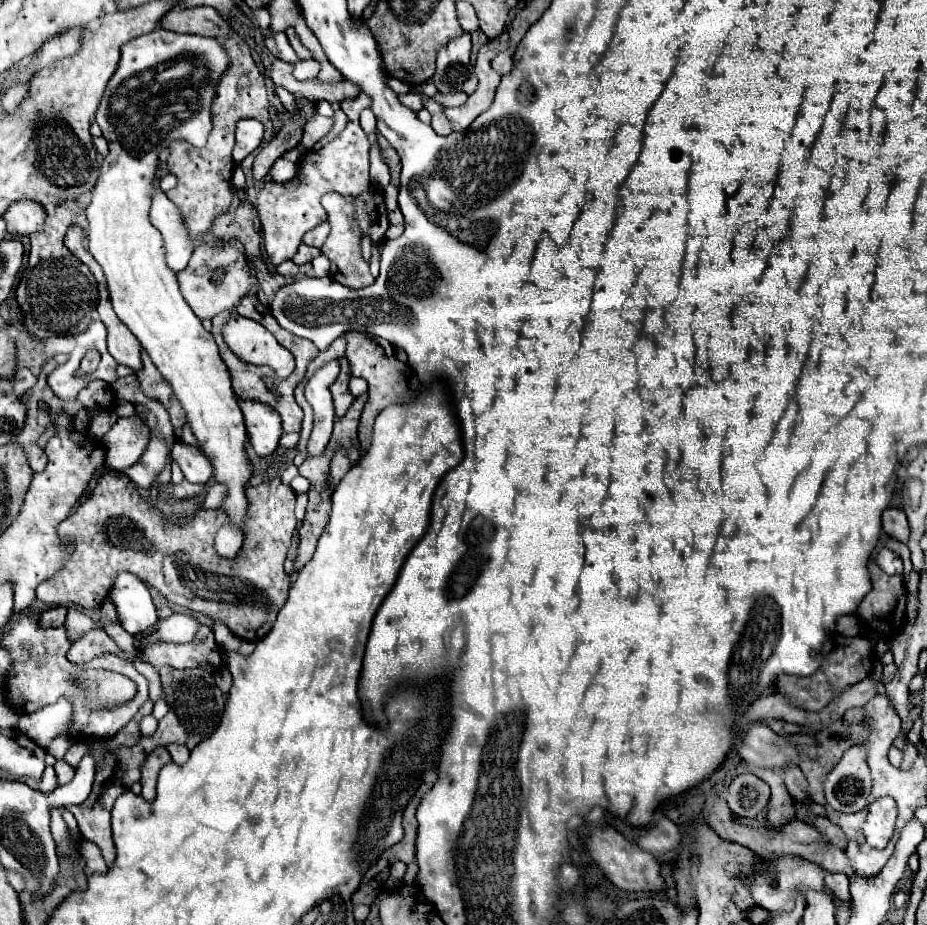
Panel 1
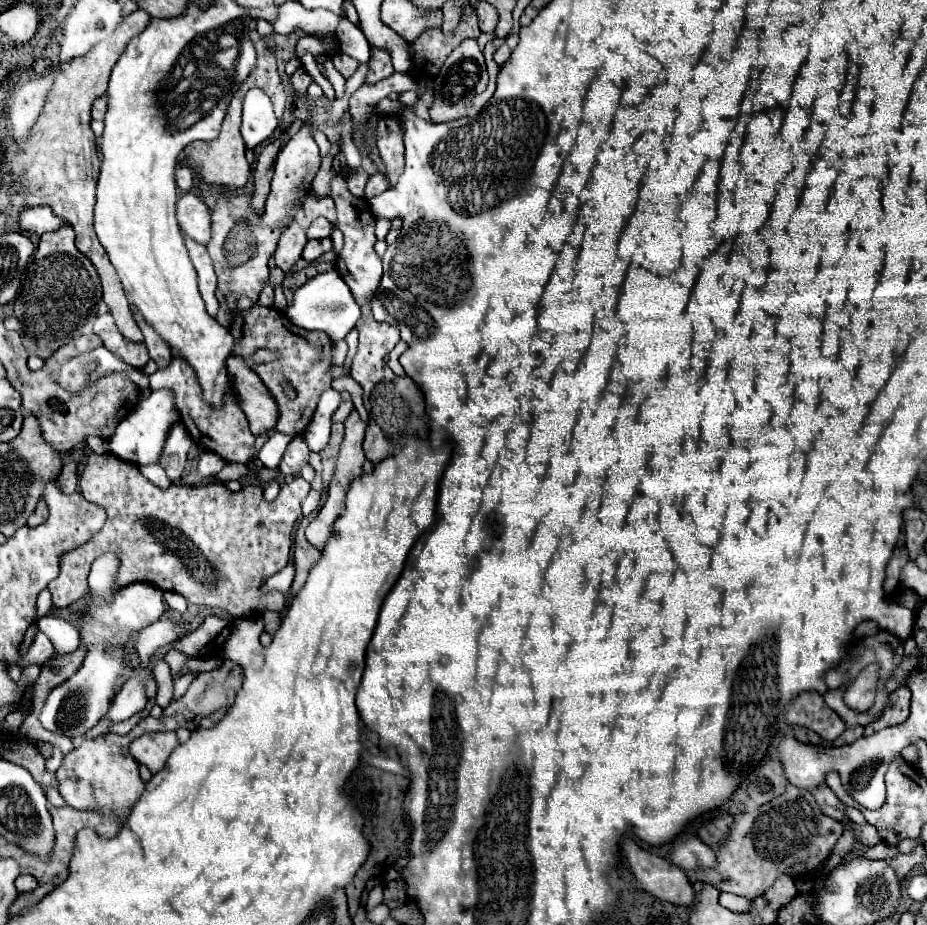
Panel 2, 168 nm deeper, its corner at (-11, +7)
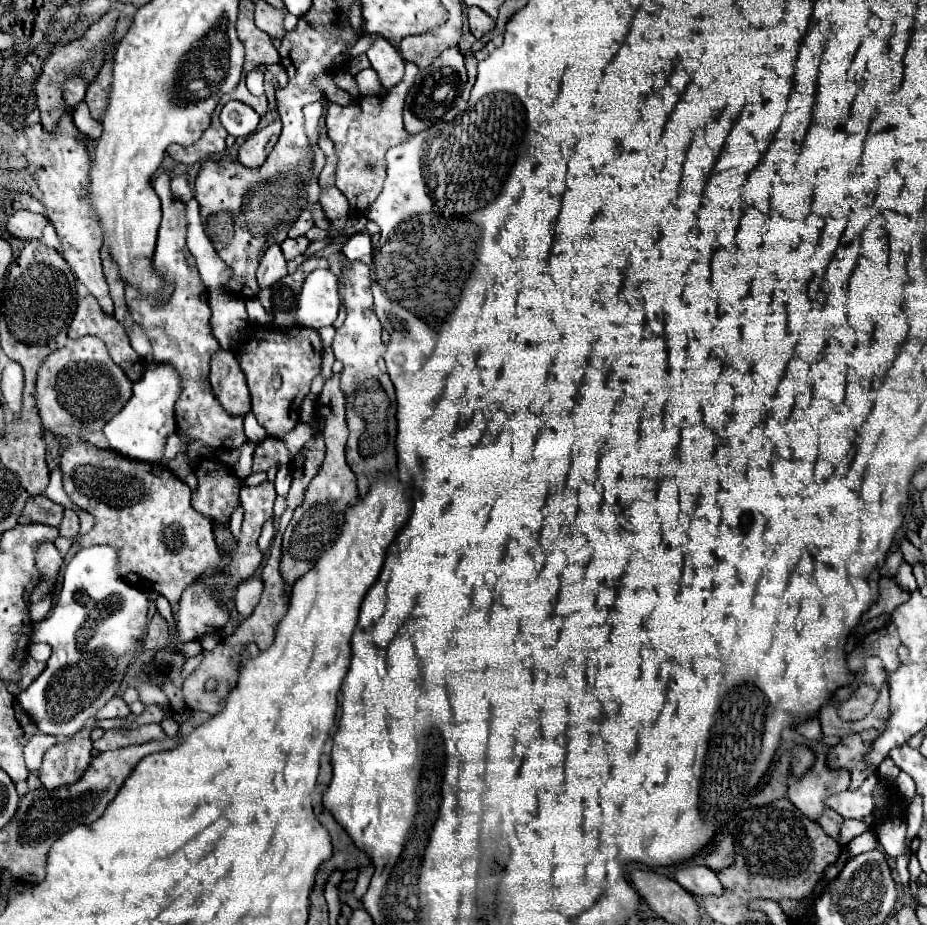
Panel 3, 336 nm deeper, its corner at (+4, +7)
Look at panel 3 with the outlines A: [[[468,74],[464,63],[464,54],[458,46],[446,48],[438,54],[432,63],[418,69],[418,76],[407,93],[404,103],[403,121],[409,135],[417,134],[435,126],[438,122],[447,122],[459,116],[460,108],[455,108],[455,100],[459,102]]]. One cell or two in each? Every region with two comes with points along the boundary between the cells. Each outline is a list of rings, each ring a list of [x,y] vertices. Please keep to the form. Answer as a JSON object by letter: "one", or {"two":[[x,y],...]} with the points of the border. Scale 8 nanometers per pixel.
{"A":"one"}

